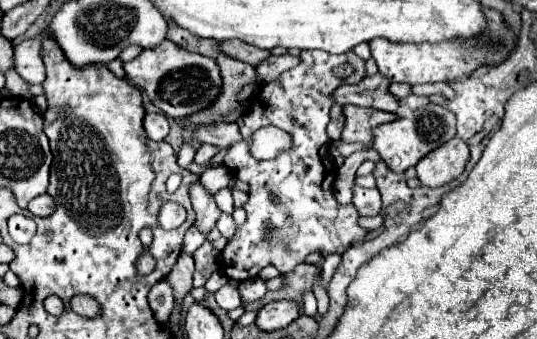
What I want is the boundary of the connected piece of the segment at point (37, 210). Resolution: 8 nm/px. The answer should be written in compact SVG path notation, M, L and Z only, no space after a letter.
M43 193L43 195L35 197L35 199L29 203L27 209L29 209L33 215L37 215L37 217L49 217L49 215L53 215L53 211L55 211L55 203L53 203L53 197L51 197L51 195Z

